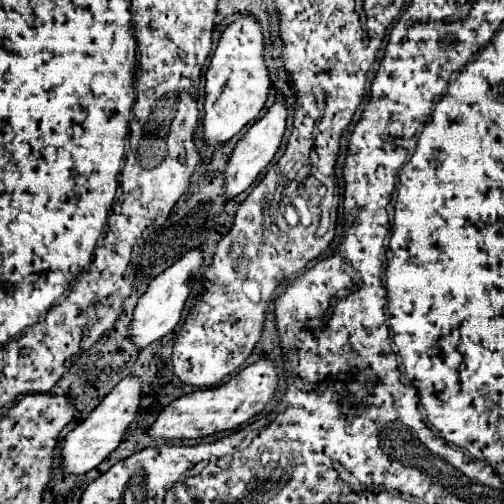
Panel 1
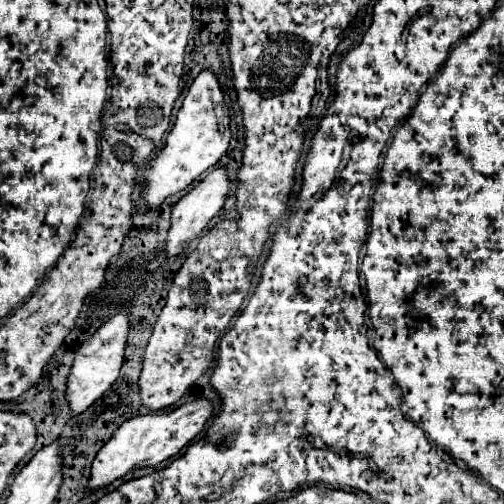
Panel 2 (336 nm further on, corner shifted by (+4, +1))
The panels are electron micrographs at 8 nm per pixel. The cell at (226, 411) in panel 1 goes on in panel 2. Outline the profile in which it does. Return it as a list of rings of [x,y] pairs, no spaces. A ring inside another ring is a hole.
[[[195,399],[195,401],[185,403],[185,405],[169,411],[169,413],[149,413],[149,415],[139,415],[139,417],[125,421],[113,433],[113,437],[101,447],[101,451],[95,455],[87,489],[95,491],[101,487],[107,487],[115,479],[125,477],[131,469],[157,467],[165,459],[177,455],[195,435],[201,433],[201,429],[209,421],[211,413],[213,413],[211,401]]]

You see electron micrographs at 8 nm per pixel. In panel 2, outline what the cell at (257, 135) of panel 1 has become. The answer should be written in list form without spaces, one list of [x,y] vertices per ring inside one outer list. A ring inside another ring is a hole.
[[[217,167],[211,173],[207,173],[207,177],[197,183],[187,195],[183,195],[177,205],[171,211],[171,227],[167,233],[167,243],[165,243],[165,257],[175,257],[179,255],[205,227],[207,223],[221,211],[225,199],[227,199],[227,191],[229,191],[229,179],[227,179],[227,169],[225,167]]]

